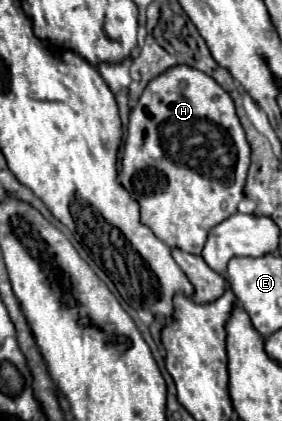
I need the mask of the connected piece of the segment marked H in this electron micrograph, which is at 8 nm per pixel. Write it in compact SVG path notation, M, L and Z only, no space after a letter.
M176 65L148 83L130 113L120 183L140 203L142 223L148 225L158 239L170 247L200 255L208 231L238 211L236 207L244 197L248 165L250 145L238 121L234 101L212 77L188 65Z

